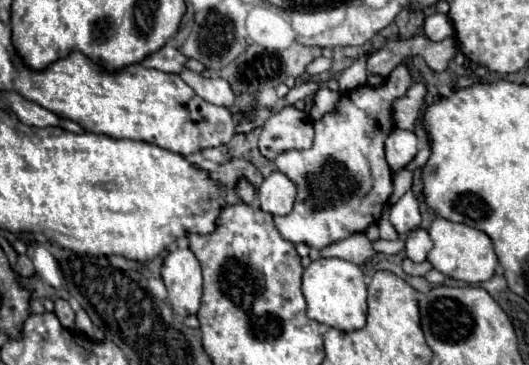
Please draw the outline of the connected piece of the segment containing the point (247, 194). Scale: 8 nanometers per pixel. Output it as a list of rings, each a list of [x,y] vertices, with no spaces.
[[[240,180],[238,182],[238,194],[240,198],[246,202],[246,204],[252,204],[256,200],[256,190],[246,182],[246,180]]]

